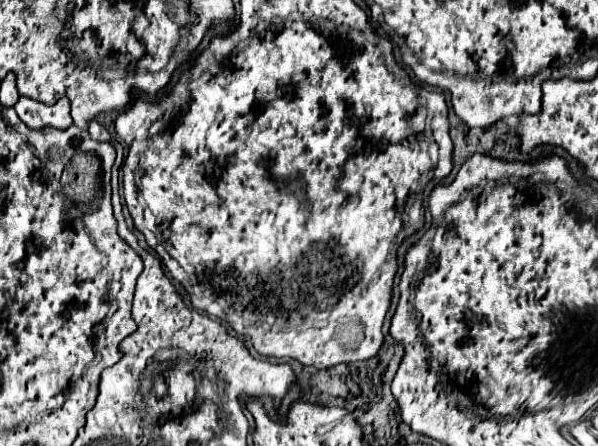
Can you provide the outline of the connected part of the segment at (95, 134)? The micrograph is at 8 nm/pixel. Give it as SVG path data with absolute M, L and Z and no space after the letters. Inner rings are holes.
M92 120L88 124L88 132L90 132L90 138L92 140L100 140L100 142L112 142L112 136L106 132L104 126L100 126L96 120Z

